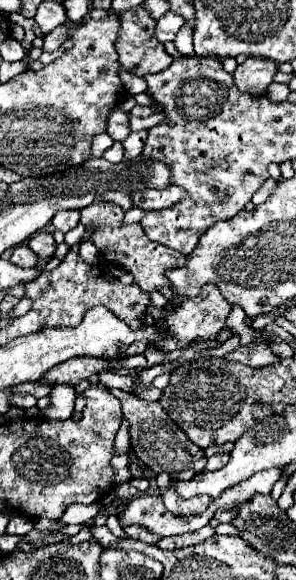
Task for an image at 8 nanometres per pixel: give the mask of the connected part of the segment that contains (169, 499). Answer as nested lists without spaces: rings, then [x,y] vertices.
[[[169,486],[165,492],[163,492],[163,502],[167,506],[169,512],[177,514],[177,516],[193,516],[193,514],[199,514],[203,512],[207,506],[209,506],[209,496],[193,496],[193,498],[179,498],[177,492],[173,490],[173,486]]]

